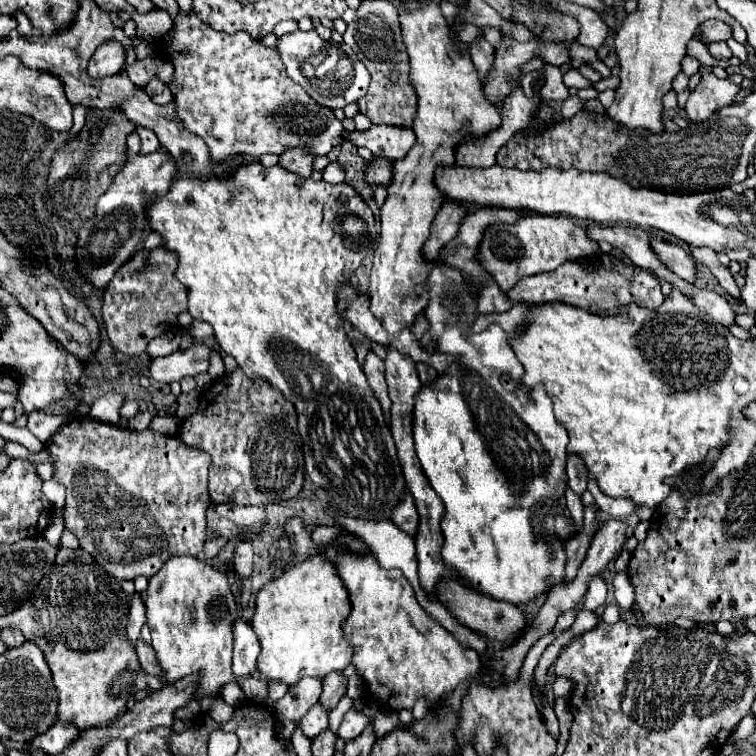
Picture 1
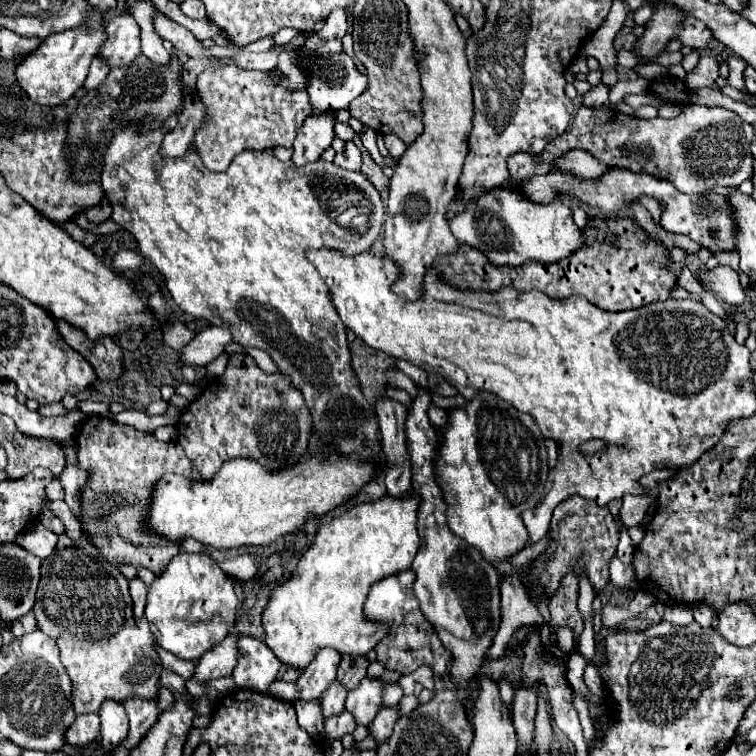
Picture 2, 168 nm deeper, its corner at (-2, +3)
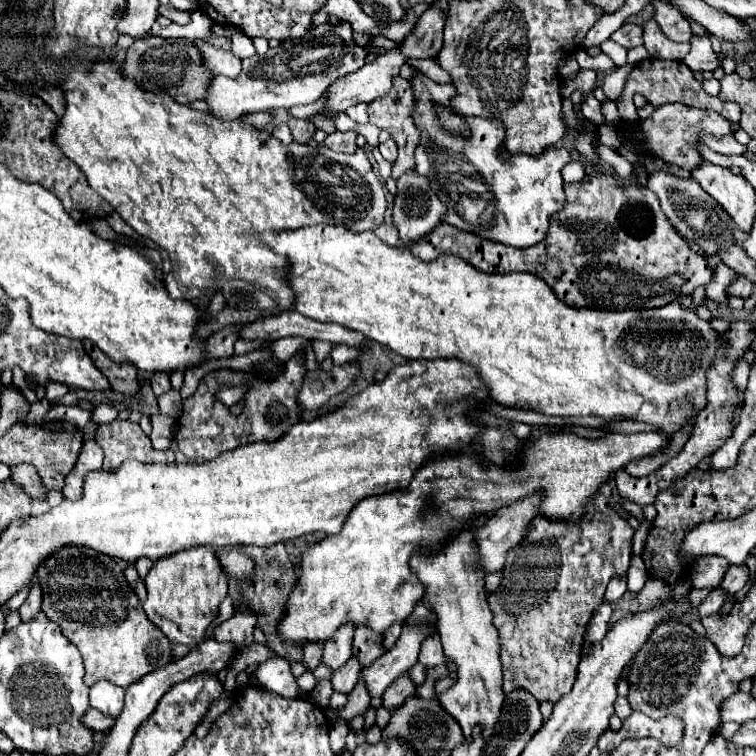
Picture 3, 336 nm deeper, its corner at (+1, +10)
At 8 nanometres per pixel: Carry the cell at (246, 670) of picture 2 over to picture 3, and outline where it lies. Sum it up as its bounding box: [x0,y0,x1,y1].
[254,657,302,699]

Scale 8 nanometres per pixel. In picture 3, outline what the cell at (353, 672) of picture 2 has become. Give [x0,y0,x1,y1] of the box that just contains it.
[354,625,384,667]

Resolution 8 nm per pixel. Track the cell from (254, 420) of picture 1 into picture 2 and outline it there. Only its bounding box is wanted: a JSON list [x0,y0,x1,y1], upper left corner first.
[177,354,311,480]

